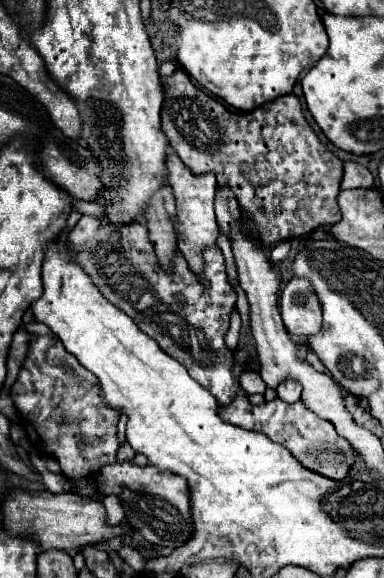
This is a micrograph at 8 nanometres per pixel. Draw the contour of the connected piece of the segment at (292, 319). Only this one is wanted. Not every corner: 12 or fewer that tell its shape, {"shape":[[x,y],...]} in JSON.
{"shape":[[290,279],[280,313],[292,335],[316,335],[320,299],[308,279]]}

